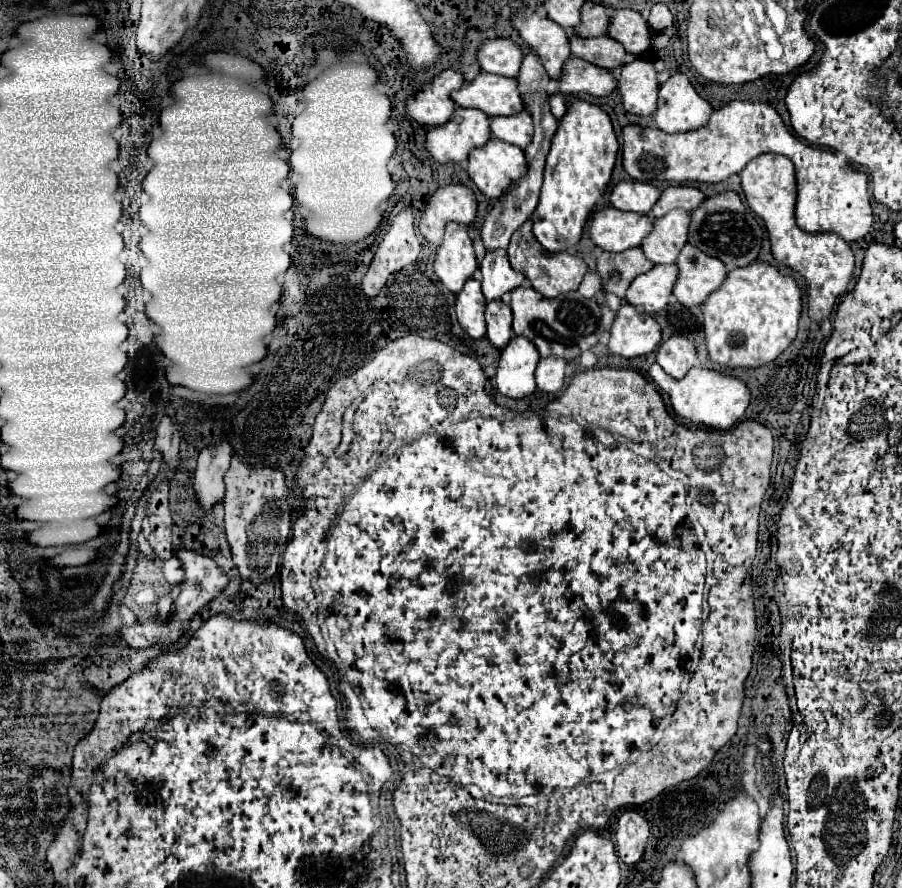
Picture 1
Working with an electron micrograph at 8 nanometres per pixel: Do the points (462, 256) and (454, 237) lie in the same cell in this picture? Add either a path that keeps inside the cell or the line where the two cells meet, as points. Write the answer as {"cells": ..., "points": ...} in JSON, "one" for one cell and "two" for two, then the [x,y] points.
{"cells":"one","points":[[455,249]]}

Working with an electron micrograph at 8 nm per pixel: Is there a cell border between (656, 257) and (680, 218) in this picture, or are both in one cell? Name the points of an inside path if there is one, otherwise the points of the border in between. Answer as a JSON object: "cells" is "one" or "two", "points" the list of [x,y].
{"cells":"one","points":[[654,255],[669,218]]}

